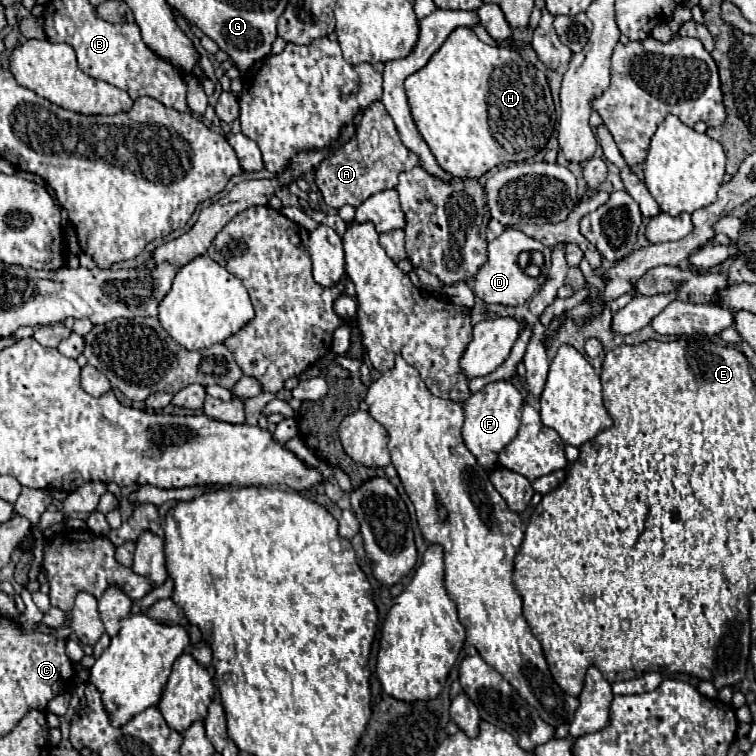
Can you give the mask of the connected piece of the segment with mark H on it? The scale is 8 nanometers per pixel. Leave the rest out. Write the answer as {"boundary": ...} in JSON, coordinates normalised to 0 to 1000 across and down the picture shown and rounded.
{"boundary":[[[619,36],[601,38],[587,60],[566,81],[566,86],[545,97],[534,115],[553,176],[569,194],[579,218],[601,237],[635,237],[661,216],[696,213],[717,200],[733,176],[735,152],[720,97],[696,81],[685,67],[638,57]]]}

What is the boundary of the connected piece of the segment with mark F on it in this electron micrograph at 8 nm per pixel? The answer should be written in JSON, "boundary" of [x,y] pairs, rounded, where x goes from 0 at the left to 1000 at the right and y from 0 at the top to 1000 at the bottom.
{"boundary":[[[653,504],[646,507],[638,517],[624,520],[624,525],[614,533],[614,565],[611,565],[611,581],[619,591],[619,597],[630,604],[632,615],[640,618],[640,623],[651,623],[659,612],[659,599],[680,581],[688,565],[688,546],[690,538],[690,522],[685,515],[672,504]]]}

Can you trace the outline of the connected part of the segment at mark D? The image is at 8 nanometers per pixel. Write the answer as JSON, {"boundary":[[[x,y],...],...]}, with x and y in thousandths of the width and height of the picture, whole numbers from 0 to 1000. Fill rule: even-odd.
{"boundary":[[[672,300],[659,316],[648,319],[646,321],[646,348],[627,366],[627,390],[632,390],[646,403],[651,403],[651,401],[659,401],[659,403],[693,403],[709,388],[709,382],[720,374],[720,361],[712,369],[704,369],[685,353],[685,337],[690,332],[704,332],[704,329],[712,329],[712,332],[720,335],[720,343],[722,343],[720,356],[725,356],[730,329],[717,324],[714,319],[698,313],[688,303],[675,303]]]}

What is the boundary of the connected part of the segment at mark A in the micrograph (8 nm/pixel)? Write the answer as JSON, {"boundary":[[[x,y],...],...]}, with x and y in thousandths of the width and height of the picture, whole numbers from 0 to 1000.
{"boundary":[[[495,134],[479,152],[474,173],[466,184],[452,189],[437,210],[429,210],[418,224],[418,245],[426,253],[426,261],[434,274],[450,276],[455,271],[474,274],[489,258],[511,250],[521,250],[526,245],[526,229],[540,226],[556,216],[553,205],[534,194],[521,160],[516,157],[505,134]]]}

